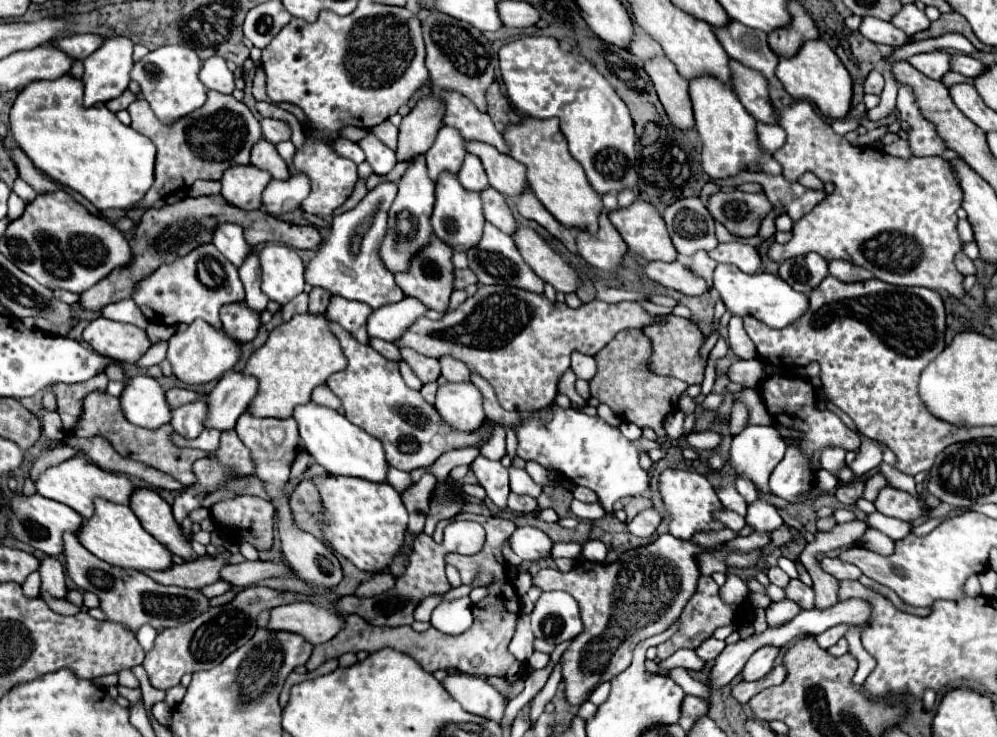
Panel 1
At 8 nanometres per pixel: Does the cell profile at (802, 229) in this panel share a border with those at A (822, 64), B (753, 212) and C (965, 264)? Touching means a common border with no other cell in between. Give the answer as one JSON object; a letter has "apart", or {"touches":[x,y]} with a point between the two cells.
{"A":{"touches":[815,110]},"B":"apart","C":{"touches":[955,264]}}

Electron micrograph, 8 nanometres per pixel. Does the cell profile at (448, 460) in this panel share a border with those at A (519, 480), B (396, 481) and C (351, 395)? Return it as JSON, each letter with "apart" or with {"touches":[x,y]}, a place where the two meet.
{"A":"apart","B":{"touches":[410,477]},"C":{"touches":[445,453]}}

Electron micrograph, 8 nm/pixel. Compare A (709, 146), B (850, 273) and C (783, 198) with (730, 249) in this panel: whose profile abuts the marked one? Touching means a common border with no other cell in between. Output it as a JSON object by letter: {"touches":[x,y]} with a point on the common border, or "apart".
{"A":"apart","B":"apart","C":"apart"}

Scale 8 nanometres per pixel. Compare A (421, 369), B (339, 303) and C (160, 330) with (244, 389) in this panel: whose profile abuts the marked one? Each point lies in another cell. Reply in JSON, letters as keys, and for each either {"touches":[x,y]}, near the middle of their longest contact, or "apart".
{"A":"apart","B":"apart","C":"apart"}

